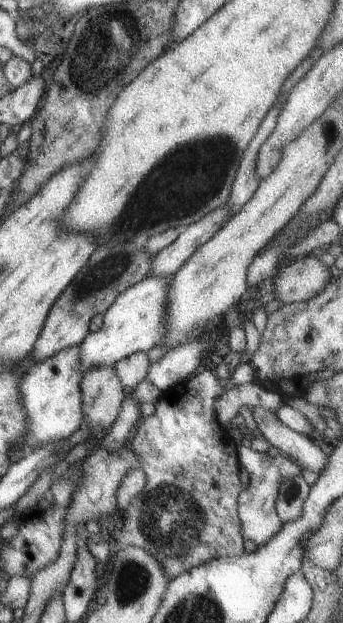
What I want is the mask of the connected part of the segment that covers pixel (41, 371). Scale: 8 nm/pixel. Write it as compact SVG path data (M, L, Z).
M80 345L67 346L46 360L32 363L23 373L20 396L26 411L28 428L26 438L21 443L27 452L61 438L67 439L83 424Z

